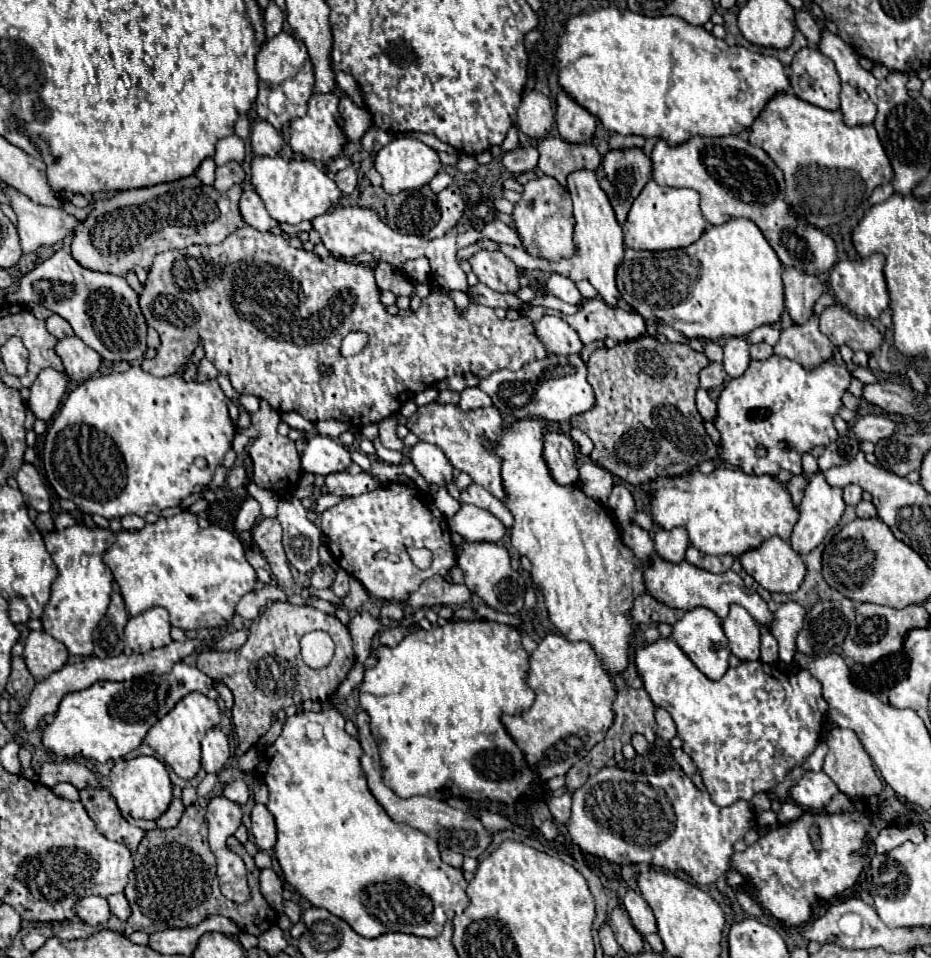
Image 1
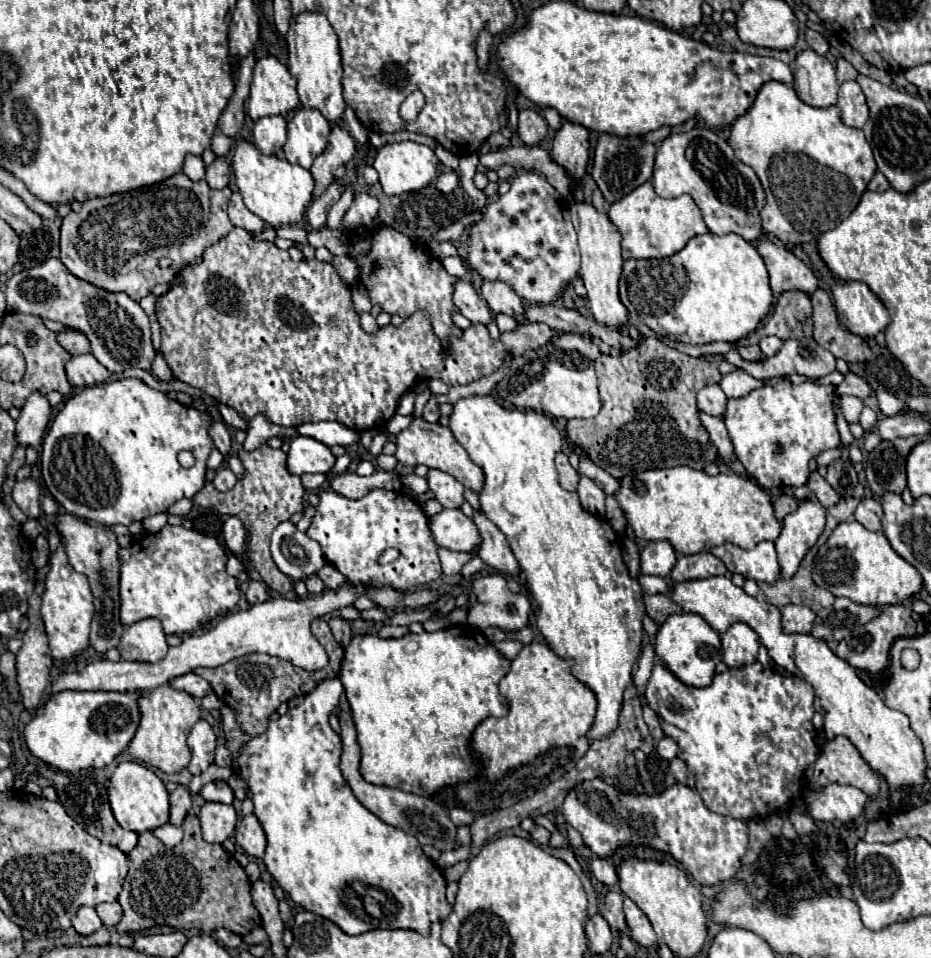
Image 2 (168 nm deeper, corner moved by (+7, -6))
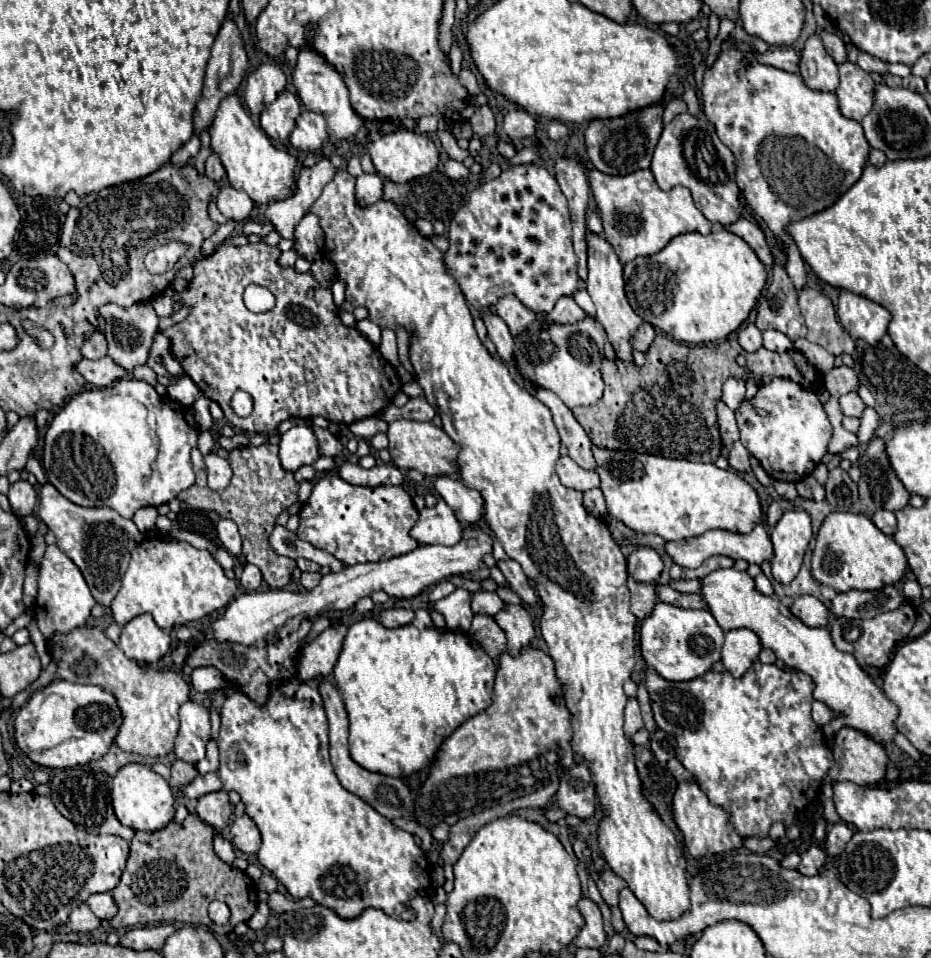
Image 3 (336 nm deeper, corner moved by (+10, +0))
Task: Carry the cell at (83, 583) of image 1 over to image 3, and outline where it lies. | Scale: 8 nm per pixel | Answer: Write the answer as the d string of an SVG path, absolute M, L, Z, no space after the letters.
M49 545L43 561L41 561L41 575L39 575L39 595L35 601L35 619L39 625L39 631L45 641L53 639L55 633L71 633L73 629L85 625L91 609L95 605L95 599L91 597L91 591L77 569L77 565L57 547Z

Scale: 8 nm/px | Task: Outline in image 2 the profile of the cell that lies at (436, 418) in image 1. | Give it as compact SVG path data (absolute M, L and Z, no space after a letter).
M416 417L408 429L400 431L396 435L396 459L406 465L406 467L416 467L416 465L426 465L430 469L440 469L454 479L458 479L464 487L474 489L476 493L484 485L484 473L478 465L474 465L466 453L466 449L454 439L452 431L448 427L442 427L438 423L428 423L422 417Z

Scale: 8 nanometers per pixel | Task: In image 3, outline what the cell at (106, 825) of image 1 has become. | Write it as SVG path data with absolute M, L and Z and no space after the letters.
M89 765L61 769L53 775L49 787L51 787L51 799L59 809L59 813L65 815L75 827L81 827L81 831L89 831L95 835L121 835L127 841L133 839L135 831L123 827L113 813L107 775L101 769L93 769Z

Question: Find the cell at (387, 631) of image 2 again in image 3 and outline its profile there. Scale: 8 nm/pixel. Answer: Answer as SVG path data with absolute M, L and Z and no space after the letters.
M385 609L379 615L379 623L383 627L401 627L401 625L409 625L411 621L413 621L411 609Z

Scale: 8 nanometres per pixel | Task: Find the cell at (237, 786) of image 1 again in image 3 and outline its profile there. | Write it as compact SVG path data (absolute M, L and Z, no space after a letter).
M207 773L207 775L197 775L185 789L183 789L183 795L189 797L189 799L199 799L201 795L207 795L207 793L215 793L215 791L221 791L223 789L223 783L219 779L217 773Z

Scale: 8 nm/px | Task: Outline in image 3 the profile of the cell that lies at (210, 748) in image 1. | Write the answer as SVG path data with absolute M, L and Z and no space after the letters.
M187 701L179 709L181 729L175 739L175 755L181 761L195 765L205 757L205 745L211 739L209 709L199 703Z

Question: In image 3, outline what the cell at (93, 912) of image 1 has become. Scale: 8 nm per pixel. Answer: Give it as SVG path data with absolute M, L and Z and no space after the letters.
M81 903L71 911L69 923L71 923L71 929L75 933L89 933L89 931L97 929L101 921L95 917L95 913L89 909L87 903Z

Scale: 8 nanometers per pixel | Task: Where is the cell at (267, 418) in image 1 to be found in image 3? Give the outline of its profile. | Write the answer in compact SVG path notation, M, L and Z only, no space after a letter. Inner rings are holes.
M267 443L261 447L241 447L241 449L233 449L227 457L233 469L233 479L229 487L223 491L211 491L207 487L207 469L203 465L203 457L199 449L193 449L191 461L193 461L197 479L189 489L181 491L177 499L185 501L195 509L217 511L221 517L233 519L243 537L243 553L245 553L243 557L247 559L247 563L253 563L259 567L259 571L263 573L263 579L269 583L271 589L279 589L291 581L291 571L295 569L295 561L289 557L273 555L273 549L269 547L267 539L269 539L269 531L275 527L277 515L287 507L291 507L293 503L297 503L299 483L295 481L291 471L285 471L281 467L277 457L277 449L279 449L277 445ZM241 449L245 449L247 455L241 455Z

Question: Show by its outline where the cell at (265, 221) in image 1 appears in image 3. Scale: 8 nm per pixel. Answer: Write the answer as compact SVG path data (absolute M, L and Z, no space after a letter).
M223 185L217 195L217 209L233 221L247 221L253 211L253 201L245 191L237 191L231 185Z

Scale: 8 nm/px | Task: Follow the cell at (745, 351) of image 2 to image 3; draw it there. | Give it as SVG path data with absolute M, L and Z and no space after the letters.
M747 323L739 329L739 337L737 337L739 345L745 349L745 351L757 351L761 345L763 345L763 339L761 339L761 331L753 325L753 323Z

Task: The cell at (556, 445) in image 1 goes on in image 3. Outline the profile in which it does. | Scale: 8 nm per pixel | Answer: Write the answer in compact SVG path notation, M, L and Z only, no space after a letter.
M561 457L557 461L557 475L565 487L577 489L577 491L587 491L593 487L599 487L599 475L595 471L585 471L573 463L569 457Z

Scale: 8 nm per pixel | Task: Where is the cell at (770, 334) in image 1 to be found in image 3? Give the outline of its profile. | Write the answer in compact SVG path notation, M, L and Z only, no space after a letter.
M765 331L763 333L763 347L769 351L791 351L793 343L787 339L787 335L779 333L779 331Z

